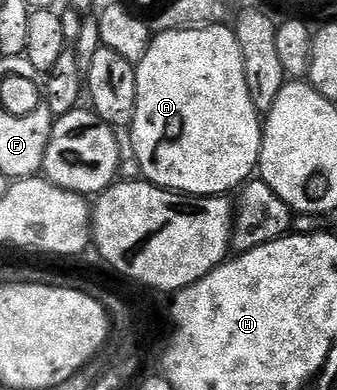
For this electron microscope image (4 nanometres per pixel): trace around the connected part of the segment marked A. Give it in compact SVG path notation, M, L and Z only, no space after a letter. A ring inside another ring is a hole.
M230 26L194 27L184 31L160 31L154 36L141 61L135 69L137 77L137 105L135 116L129 128L133 158L140 162L143 179L167 191L177 191L185 195L227 195L231 190L242 188L256 174L263 140L263 125L261 112L254 107L253 97L250 96L246 84L245 61L241 53L241 45L237 41L234 30Z

